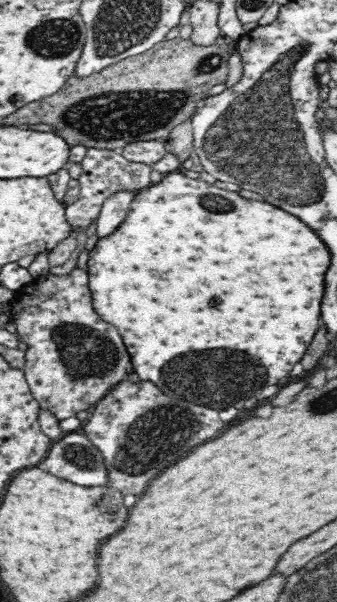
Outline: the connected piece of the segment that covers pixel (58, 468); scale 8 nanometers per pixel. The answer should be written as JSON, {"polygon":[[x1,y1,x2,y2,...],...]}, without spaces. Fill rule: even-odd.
{"polygon":[[46,409,38,411,38,423,43,433,53,440,48,453,46,453,46,457,37,465,40,469,84,487,109,485,109,479,106,477,104,458,102,458,100,450,86,437,86,434,82,435,77,432,66,433,58,426,59,419]]}

